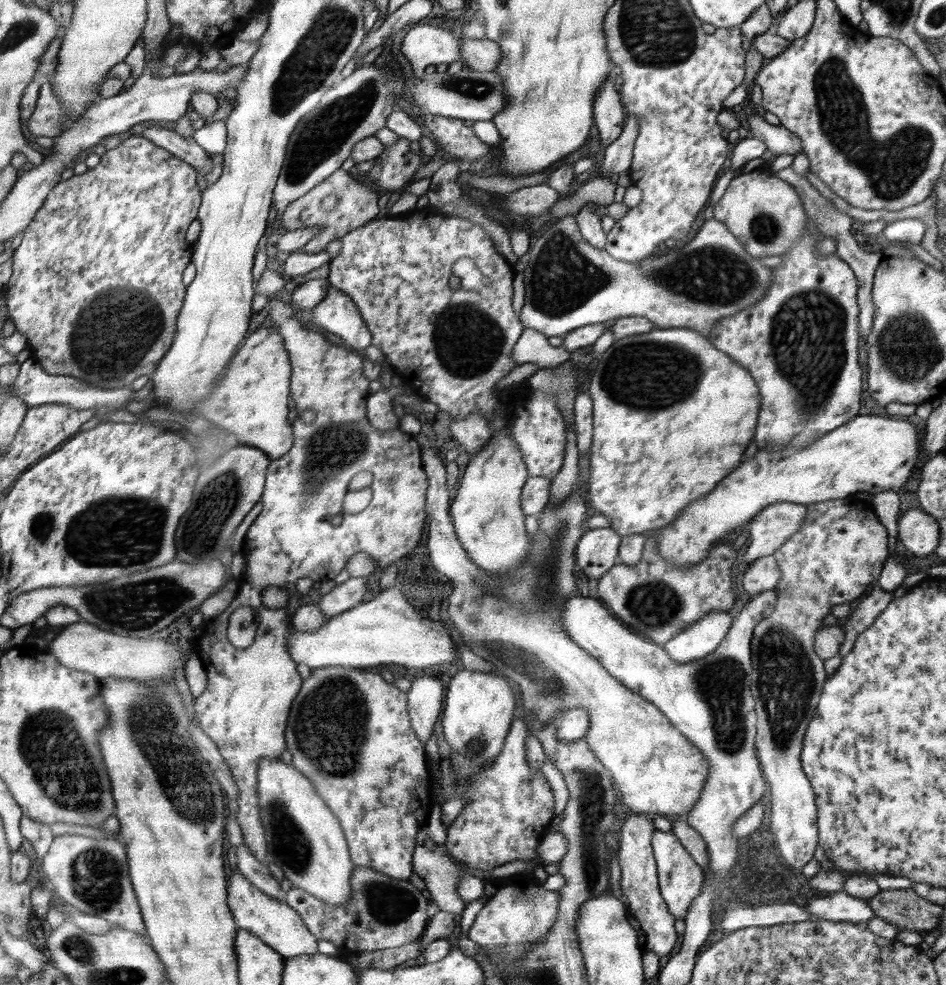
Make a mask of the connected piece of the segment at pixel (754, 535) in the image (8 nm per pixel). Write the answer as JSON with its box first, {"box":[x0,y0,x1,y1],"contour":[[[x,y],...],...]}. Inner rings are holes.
{"box":[743,502,805,568],"contour":[[[782,502],[762,508],[744,531],[750,537],[750,545],[743,557],[744,568],[762,556],[773,555],[785,540],[798,532],[805,518],[805,505]]]}

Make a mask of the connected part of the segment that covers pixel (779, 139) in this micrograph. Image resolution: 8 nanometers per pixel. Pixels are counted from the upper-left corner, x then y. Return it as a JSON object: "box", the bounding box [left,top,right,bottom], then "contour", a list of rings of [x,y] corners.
{"box":[748,113,803,157],"contour":[[[759,113],[748,118],[750,132],[753,136],[764,141],[766,148],[774,155],[790,155],[796,157],[803,154],[802,141],[780,124],[766,122]]]}

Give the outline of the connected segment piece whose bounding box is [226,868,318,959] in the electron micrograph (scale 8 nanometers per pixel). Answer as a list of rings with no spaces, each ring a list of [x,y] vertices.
[[[236,868],[233,870],[227,882],[226,903],[239,929],[251,932],[285,959],[318,952],[318,938],[308,930],[304,921],[290,906],[267,896],[252,886],[242,874],[237,872]]]

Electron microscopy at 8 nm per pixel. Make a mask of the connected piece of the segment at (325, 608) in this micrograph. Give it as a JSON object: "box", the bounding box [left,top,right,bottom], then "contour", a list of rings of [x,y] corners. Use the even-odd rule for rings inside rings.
{"box":[316,577,367,618],"contour":[[[350,577],[345,582],[335,585],[334,589],[320,597],[316,603],[326,618],[332,618],[361,602],[366,592],[367,578]]]}

